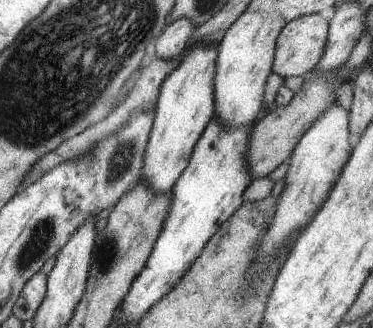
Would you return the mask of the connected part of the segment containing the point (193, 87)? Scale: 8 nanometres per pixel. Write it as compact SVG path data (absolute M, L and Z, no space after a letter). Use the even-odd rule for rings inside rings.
M212 42L195 43L184 55L182 61L175 67L162 82L159 89L159 98L155 105L155 120L146 144L145 156L140 182L146 182L147 186L155 192L167 192L173 188L180 174L188 167L191 153L198 143L202 132L215 113L215 69L218 46Z

